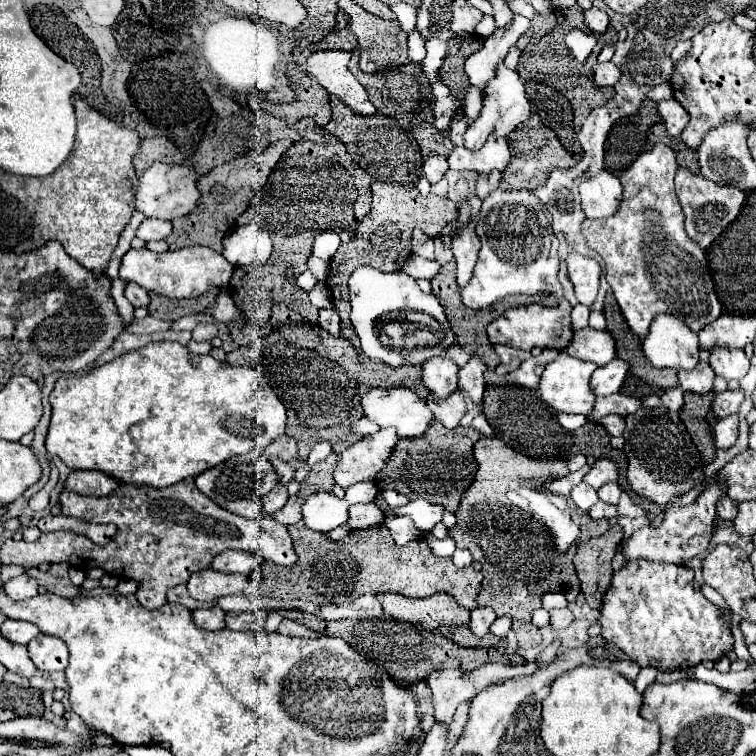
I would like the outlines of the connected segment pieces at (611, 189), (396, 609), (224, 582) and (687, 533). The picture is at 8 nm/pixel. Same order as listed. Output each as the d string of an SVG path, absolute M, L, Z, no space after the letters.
M601 171L599 175L587 179L579 187L583 211L589 219L603 219L617 211L621 203L621 181L609 171Z
M381 593L377 599L383 605L385 615L393 619L407 621L425 629L437 627L459 627L469 621L469 611L449 595L449 593L435 593L425 599L411 599L397 593Z
M213 569L197 571L189 577L189 595L197 601L215 601L217 597L243 593L249 587L249 577L239 573L217 573Z
M713 479L709 487L703 489L699 499L691 503L689 507L665 509L665 517L659 527L643 527L623 541L625 559L649 559L649 561L665 561L665 563L683 565L695 555L703 553L713 535L715 503L725 495L725 489L727 487L723 487L723 479Z

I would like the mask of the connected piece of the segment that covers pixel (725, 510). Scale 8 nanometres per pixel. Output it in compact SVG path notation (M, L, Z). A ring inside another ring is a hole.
M723 497L723 499L717 503L717 515L719 515L721 519L725 519L725 521L733 521L735 515L737 515L737 507L735 507L735 503L733 503L731 499Z

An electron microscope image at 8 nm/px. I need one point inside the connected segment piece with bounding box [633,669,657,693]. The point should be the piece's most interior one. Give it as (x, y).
(647, 676)

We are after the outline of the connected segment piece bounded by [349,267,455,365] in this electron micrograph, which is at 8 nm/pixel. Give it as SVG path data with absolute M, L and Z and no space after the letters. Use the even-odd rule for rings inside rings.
M357 267L349 277L349 293L351 293L351 323L361 341L361 351L371 359L381 359L387 365L419 365L435 355L443 355L449 345L455 343L455 335L449 327L449 321L437 301L435 295L425 295L413 277L403 271L381 273L373 267ZM387 311L419 311L423 315L435 317L435 343L431 347L415 347L415 351L395 351L395 347L383 347L379 343L379 331L375 331L375 319L379 315L387 315Z

